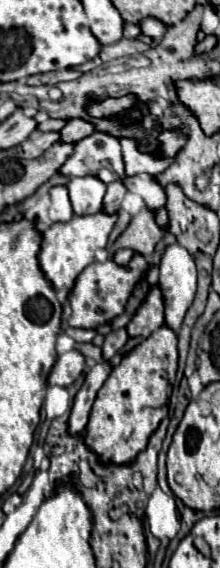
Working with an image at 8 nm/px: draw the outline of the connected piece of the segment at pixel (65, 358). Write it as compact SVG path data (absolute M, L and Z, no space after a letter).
M71 349L59 355L59 359L55 361L49 373L49 385L69 387L83 373L83 369L85 369L85 357L77 349Z

